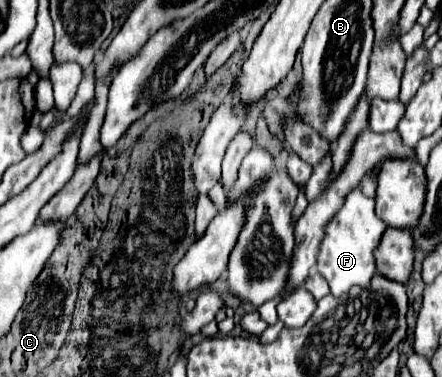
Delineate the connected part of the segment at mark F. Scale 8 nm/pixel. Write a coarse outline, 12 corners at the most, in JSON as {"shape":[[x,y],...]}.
{"shape":[[354,188],[326,226],[318,272],[334,296],[370,286],[386,232]]}

